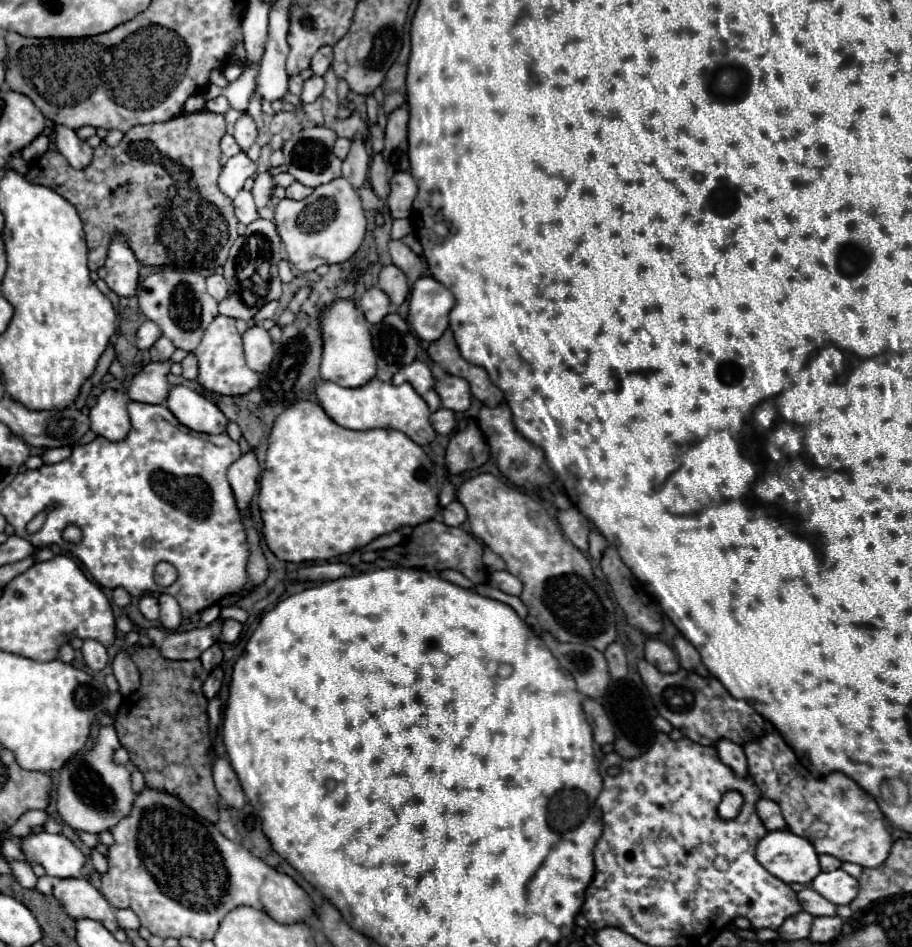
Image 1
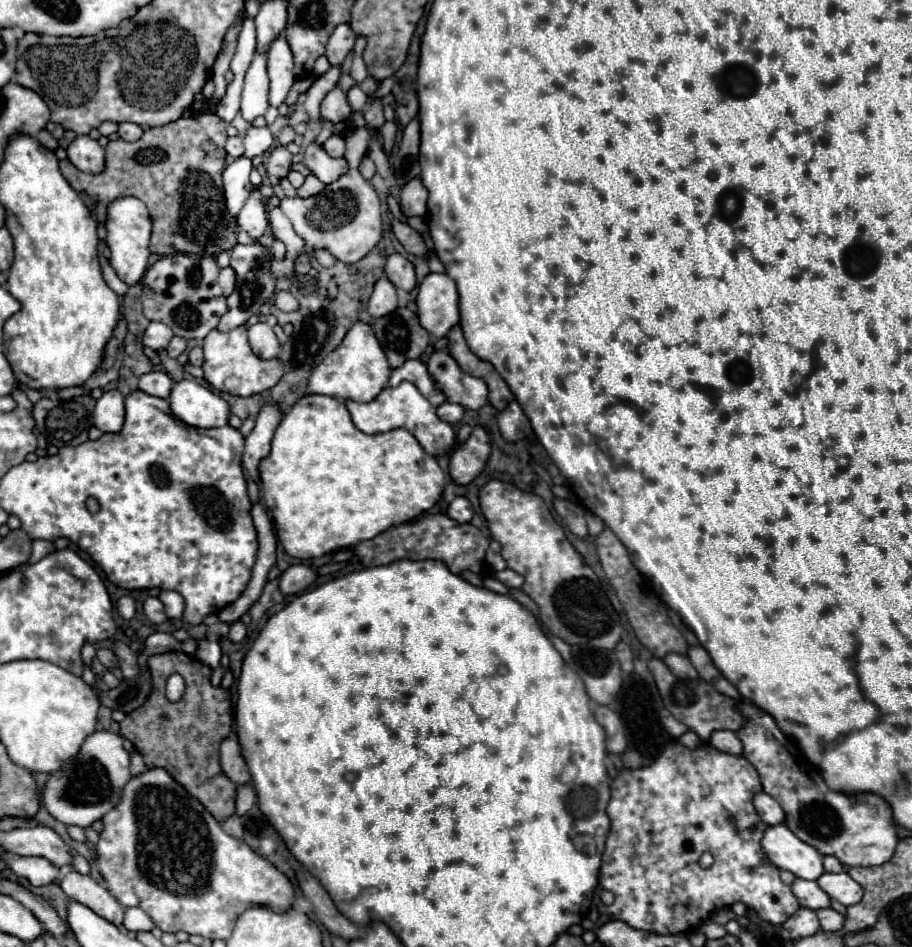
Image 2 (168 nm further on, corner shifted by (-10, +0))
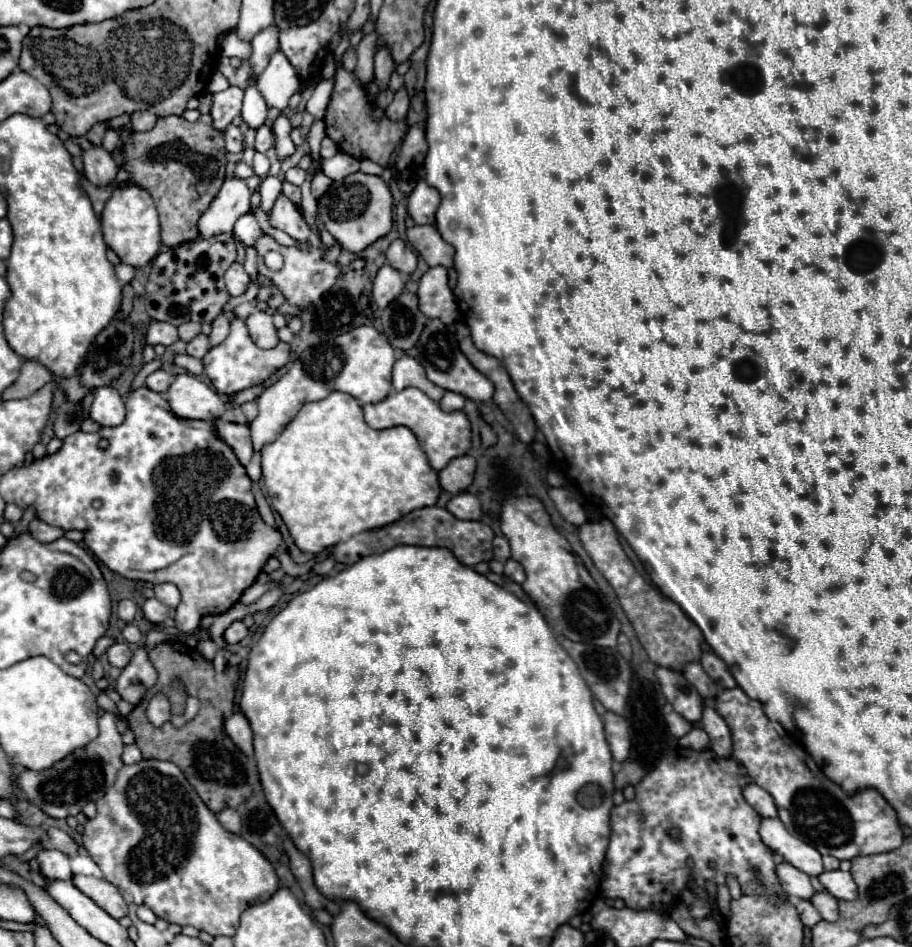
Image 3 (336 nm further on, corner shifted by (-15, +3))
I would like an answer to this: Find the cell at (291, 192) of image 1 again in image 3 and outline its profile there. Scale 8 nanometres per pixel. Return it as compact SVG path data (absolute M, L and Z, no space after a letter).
M321 171L315 173L315 177L313 177L313 181L311 181L311 191L313 191L315 199L319 199L319 197L329 189L329 185L331 185L331 179L329 179L329 177L325 177Z

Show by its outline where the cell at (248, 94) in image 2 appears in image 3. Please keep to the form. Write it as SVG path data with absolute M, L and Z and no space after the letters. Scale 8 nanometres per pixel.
M251 79L249 85L247 85L247 89L245 89L245 99L243 99L243 113L241 113L241 117L243 117L243 121L245 121L249 127L259 129L259 127L265 123L265 119L267 119L267 111L269 111L269 107L267 107L267 103L263 101L263 95L259 93L255 79Z

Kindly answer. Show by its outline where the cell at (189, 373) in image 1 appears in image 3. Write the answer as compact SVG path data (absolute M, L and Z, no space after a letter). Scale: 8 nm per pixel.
M197 335L195 339L191 339L187 343L187 353L191 357L197 357L197 359L203 359L209 349L211 349L211 345L209 345L209 339L205 335Z

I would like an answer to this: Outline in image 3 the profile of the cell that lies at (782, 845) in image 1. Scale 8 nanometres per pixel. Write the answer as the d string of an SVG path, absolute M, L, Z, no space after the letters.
M763 819L759 829L761 841L777 855L781 855L787 863L801 869L809 877L817 877L823 873L823 857L821 853L807 845L803 839L793 837L779 819Z

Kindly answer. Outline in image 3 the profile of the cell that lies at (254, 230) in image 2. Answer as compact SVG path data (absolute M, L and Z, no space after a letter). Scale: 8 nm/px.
M245 213L245 215L239 217L239 221L235 223L235 237L241 239L247 247L253 245L261 235L263 235L263 231L261 231L259 221L255 219L253 213Z

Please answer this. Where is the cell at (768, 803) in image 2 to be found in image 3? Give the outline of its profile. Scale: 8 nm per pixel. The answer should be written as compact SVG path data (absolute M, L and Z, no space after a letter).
M751 783L743 789L743 795L747 799L747 803L761 815L761 817L777 817L777 807L773 797L759 785Z

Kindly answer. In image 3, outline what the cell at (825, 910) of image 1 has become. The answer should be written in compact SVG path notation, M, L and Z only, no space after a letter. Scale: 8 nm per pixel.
M789 863L777 865L777 875L783 891L795 899L811 899L815 895L815 889L811 885L811 879L807 873L795 869Z

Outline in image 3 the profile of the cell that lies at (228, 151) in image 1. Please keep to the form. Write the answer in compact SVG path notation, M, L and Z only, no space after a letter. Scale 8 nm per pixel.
M229 125L227 129L225 129L225 147L227 147L227 151L229 153L239 153L239 151L243 151L243 133L241 133L241 129L239 127L233 127L233 125Z

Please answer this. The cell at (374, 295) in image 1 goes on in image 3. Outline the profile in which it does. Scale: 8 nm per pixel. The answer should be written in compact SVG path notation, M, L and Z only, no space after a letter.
M385 263L373 281L373 301L379 309L385 309L395 297L399 297L399 293L403 293L403 289L405 277Z

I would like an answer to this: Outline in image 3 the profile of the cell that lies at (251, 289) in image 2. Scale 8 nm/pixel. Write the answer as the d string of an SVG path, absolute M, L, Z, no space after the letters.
M231 309L231 311L223 311L223 313L213 321L213 331L211 331L211 335L209 335L211 345L219 345L219 343L227 337L229 327L231 327L231 321L233 321L235 317L237 317L237 313L235 313L235 309Z

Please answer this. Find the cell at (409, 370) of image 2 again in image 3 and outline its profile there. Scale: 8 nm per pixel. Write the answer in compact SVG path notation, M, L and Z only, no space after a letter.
M403 355L395 367L393 367L393 387L395 391L401 391L405 387L417 387L423 393L427 393L433 401L439 401L445 393L445 389L439 389L435 383L427 381L427 375L423 373L423 365L415 361L409 355Z

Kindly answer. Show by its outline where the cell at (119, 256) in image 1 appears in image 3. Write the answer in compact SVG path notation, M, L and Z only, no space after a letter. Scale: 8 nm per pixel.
M135 185L117 187L111 199L105 203L101 217L103 217L105 243L117 253L121 263L127 263L131 267L145 267L159 253L159 247L161 247L159 219L157 219L155 203L145 189Z

